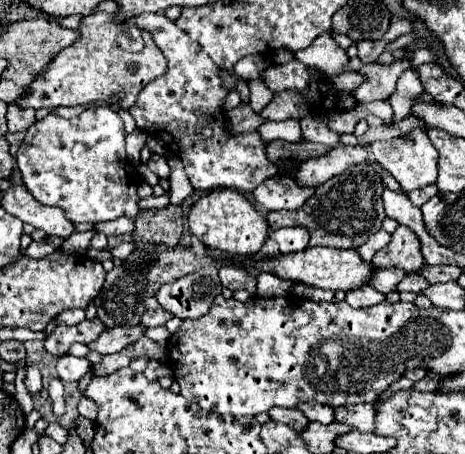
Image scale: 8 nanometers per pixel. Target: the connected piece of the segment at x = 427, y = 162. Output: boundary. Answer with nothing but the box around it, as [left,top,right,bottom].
[371,130,437,192]

